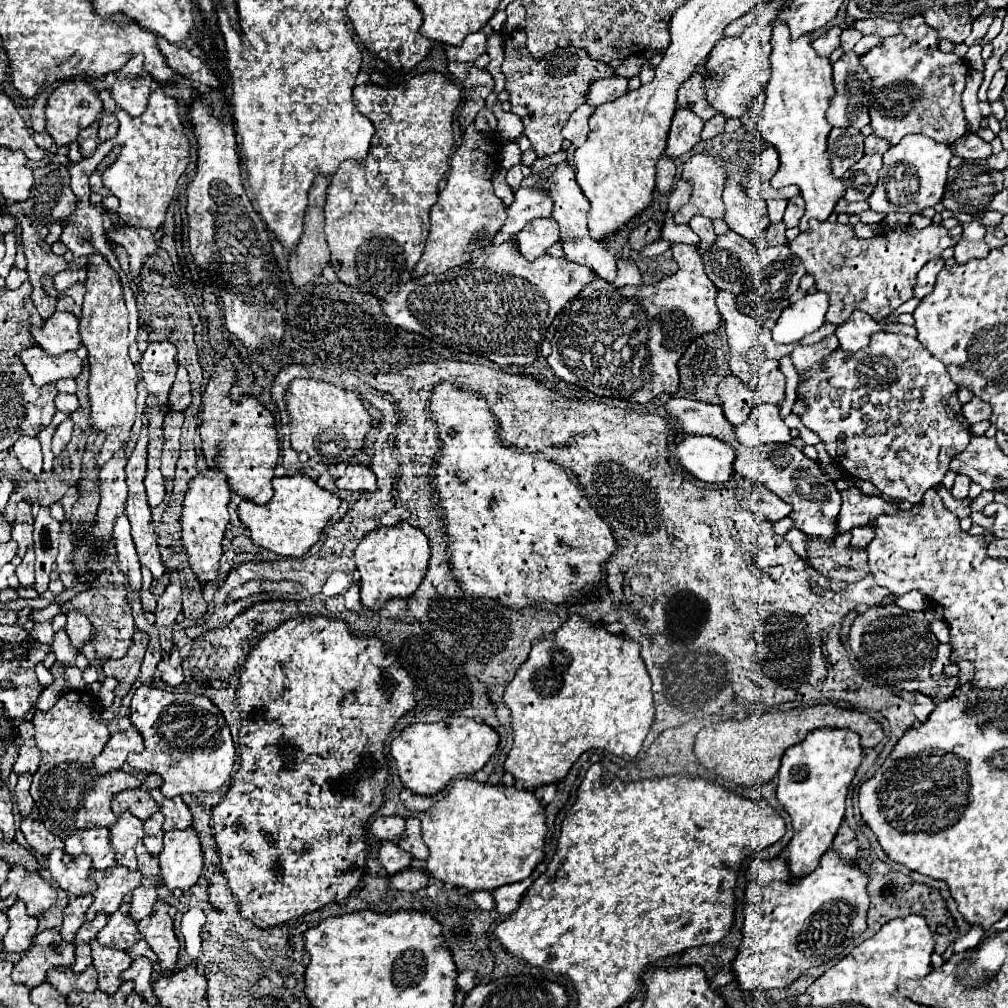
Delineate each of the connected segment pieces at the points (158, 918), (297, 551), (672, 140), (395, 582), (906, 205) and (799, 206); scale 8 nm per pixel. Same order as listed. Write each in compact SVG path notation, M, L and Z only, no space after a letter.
M158 901L154 905L154 913L138 923L138 931L142 933L142 939L150 945L150 949L156 953L160 971L170 971L176 965L178 957L178 939L174 935L172 917L168 915L168 905Z
M304 473L290 477L274 477L274 497L266 505L256 505L244 499L238 507L240 521L250 529L250 539L254 545L260 545L272 553L284 557L302 557L322 535L328 519L338 511L340 497L318 487L314 479Z
M690 105L676 109L664 155L668 159L680 159L682 155L686 155L698 143L702 127L704 121L690 109Z
M406 521L392 527L380 527L364 537L354 553L356 569L360 571L360 595L362 605L372 611L380 611L390 599L410 599L418 589L430 561L430 545L420 529Z
M914 133L906 135L898 145L890 147L884 153L884 165L880 169L878 183L868 197L868 205L872 211L878 213L920 213L926 207L934 207L944 193L946 185L946 173L948 173L948 161L952 157L952 151L944 143L936 143L926 135Z
M798 195L798 197L792 197L788 201L788 207L786 207L786 213L784 213L784 225L786 227L796 227L800 217L804 215L804 199Z

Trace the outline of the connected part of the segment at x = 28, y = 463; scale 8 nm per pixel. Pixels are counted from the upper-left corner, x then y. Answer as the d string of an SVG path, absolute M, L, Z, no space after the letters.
M20 437L12 451L16 453L20 465L30 471L34 477L38 477L42 473L42 451L40 451L40 441L38 437Z

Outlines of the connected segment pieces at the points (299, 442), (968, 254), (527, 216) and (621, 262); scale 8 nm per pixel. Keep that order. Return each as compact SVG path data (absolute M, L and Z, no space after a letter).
M294 379L284 395L286 411L290 417L290 443L298 453L308 453L316 463L340 463L358 449L362 449L366 429L372 427L372 415L364 403L352 391L338 389L336 385L314 381L314 379Z
M978 221L963 223L962 229L962 239L956 245L954 259L958 263L968 263L970 259L988 255L990 247L988 247L988 243L985 241L986 229Z
M518 189L514 193L512 211L514 211L516 223L504 221L504 225L500 227L500 233L504 233L504 235L516 235L518 231L522 231L522 227L528 221L532 221L536 217L550 217L552 215L552 201L544 199L544 195L540 195L540 191Z
M618 259L618 275L612 283L618 285L618 287L622 287L622 285L640 285L642 283L642 275L640 275L640 271L634 265L632 259Z

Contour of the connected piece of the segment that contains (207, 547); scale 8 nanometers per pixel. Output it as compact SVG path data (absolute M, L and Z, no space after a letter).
M206 471L198 473L190 485L188 493L182 505L182 515L180 515L180 541L182 547L186 549L190 557L190 567L196 573L200 583L208 583L218 577L218 567L220 567L220 557L222 557L222 539L224 531L228 525L228 501L230 501L230 487L226 481L226 475L220 471Z

